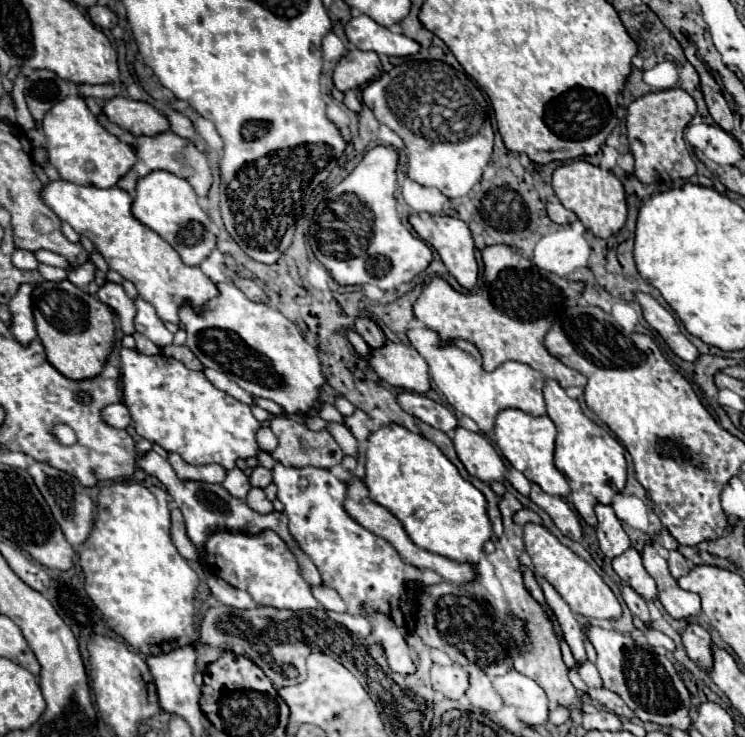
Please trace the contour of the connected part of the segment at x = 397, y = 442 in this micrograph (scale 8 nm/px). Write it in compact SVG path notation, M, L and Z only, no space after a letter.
M390 423L370 433L364 457L364 483L370 499L394 513L418 547L460 563L480 561L482 547L492 535L486 499L432 441L402 425Z

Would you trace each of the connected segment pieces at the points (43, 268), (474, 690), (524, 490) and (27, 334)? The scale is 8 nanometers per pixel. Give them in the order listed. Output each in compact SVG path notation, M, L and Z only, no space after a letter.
M40 265L40 267L38 267L38 271L42 273L42 277L44 277L44 279L54 281L54 283L64 281L64 279L66 279L66 275L68 275L64 269L58 269L58 267L52 267L52 265Z
M480 667L470 669L470 689L466 695L472 701L472 705L482 711L498 711L504 705L502 697L496 693L490 679Z
M510 469L510 473L508 473L508 481L512 483L512 487L514 487L518 493L522 493L522 495L528 497L528 493L530 493L530 481L528 481L520 471Z
M22 283L18 293L10 301L10 313L12 313L12 333L22 343L28 345L36 339L36 325L32 315L32 289L34 285Z

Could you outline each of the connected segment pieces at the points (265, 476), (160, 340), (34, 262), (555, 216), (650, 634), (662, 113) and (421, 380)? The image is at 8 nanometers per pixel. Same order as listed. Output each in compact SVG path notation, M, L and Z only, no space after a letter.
M262 465L254 467L252 473L250 473L250 483L254 487L262 487L264 489L268 483L272 483L272 471L270 469L264 469Z
M136 297L134 299L134 305L136 305L136 317L134 317L134 327L138 333L146 335L150 341L154 341L160 349L170 345L172 343L172 333L164 327L164 323L158 319L154 307L144 301L142 297Z
M16 249L12 255L12 263L18 269L36 269L38 267L38 259L32 251L24 251L24 249Z
M554 201L554 203L548 203L546 205L546 211L548 211L548 217L554 221L554 223L560 223L560 225L568 225L568 223L574 223L578 221L576 213L574 211L568 211L562 203Z
M652 629L647 631L647 645L650 645L650 647L662 646L671 652L675 650L675 643L671 638L660 631Z
M666 89L648 93L628 107L626 129L630 151L636 161L636 177L642 183L658 183L666 179L688 179L696 173L696 165L684 143L684 127L696 115L696 103L684 89Z
M386 341L380 349L370 349L366 359L380 379L394 387L416 393L426 393L432 387L426 361L410 345Z

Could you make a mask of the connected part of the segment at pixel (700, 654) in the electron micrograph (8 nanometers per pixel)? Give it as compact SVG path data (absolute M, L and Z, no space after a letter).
M688 623L682 631L682 645L692 661L696 661L700 667L710 669L712 667L712 655L710 655L710 635L708 631L698 623Z

